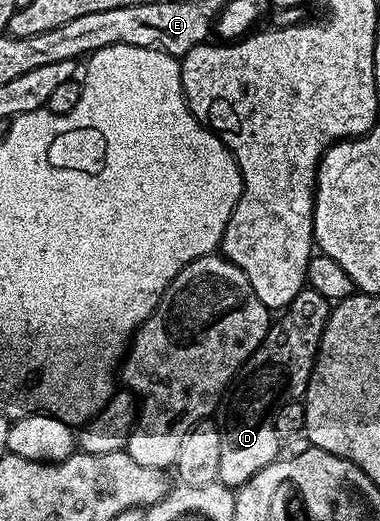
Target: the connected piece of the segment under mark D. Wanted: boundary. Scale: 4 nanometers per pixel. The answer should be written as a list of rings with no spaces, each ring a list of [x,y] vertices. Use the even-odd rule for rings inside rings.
[[[305,287],[294,295],[287,309],[279,314],[280,317],[268,326],[268,334],[253,353],[244,360],[244,365],[236,372],[214,414],[214,424],[220,430],[222,439],[222,456],[218,462],[219,484],[229,487],[239,487],[247,483],[258,471],[262,471],[281,456],[282,439],[274,427],[277,411],[286,403],[301,400],[308,390],[308,380],[316,362],[316,353],[320,350],[320,340],[328,322],[330,303],[318,291]]]

